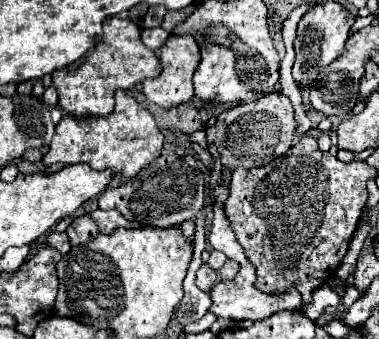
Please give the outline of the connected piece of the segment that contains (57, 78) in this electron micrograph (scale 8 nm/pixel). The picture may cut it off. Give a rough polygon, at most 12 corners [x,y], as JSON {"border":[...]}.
{"border":[[126,16],[52,74],[58,108],[108,116],[114,92],[160,76],[158,54]]}

